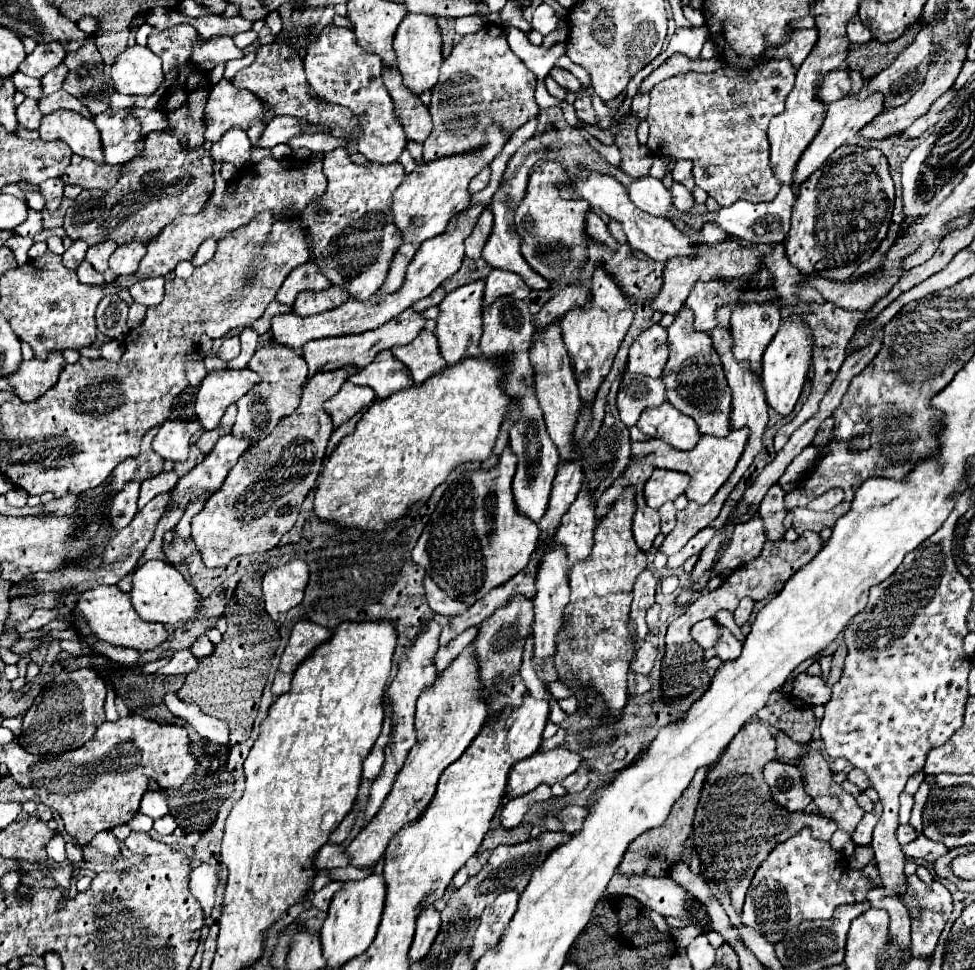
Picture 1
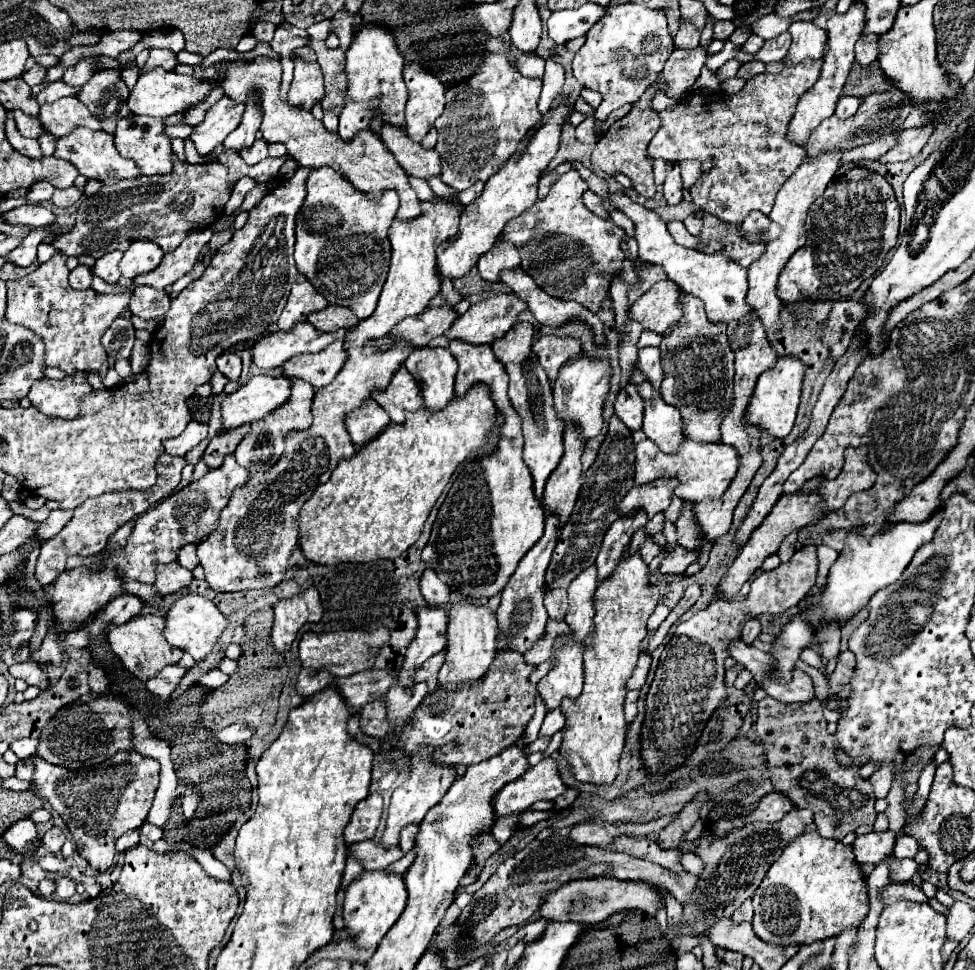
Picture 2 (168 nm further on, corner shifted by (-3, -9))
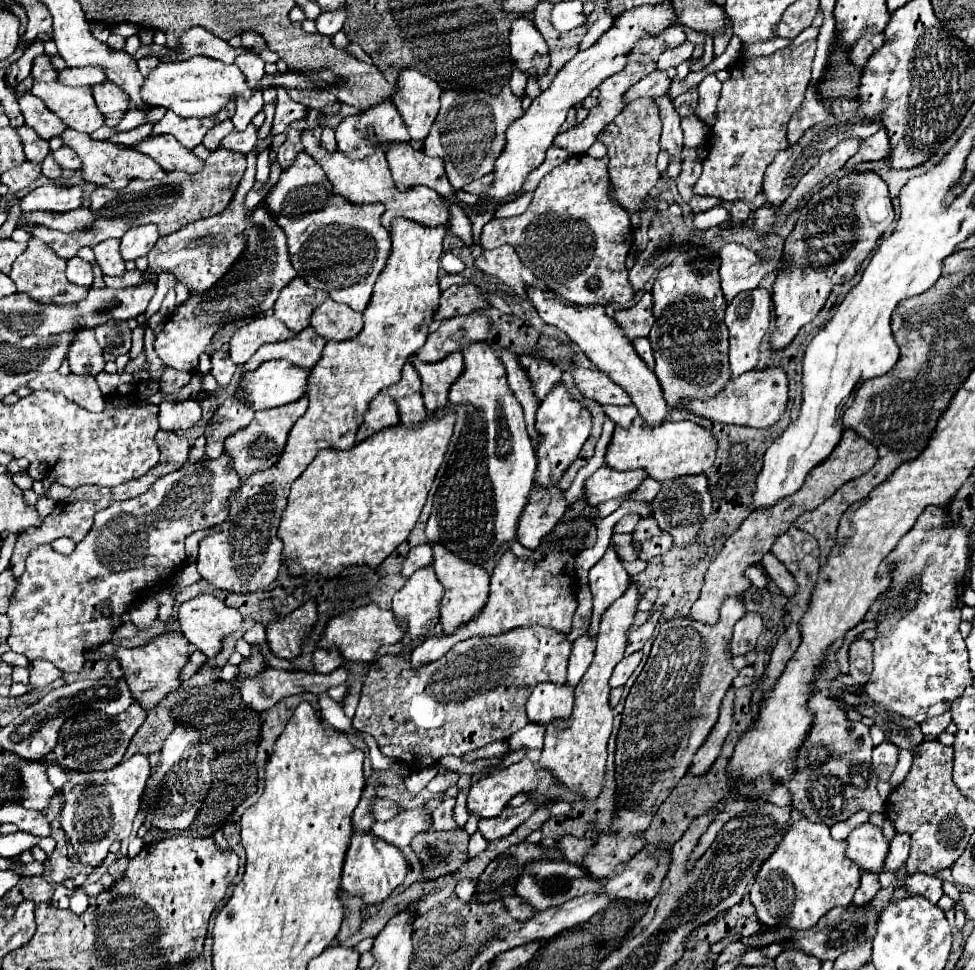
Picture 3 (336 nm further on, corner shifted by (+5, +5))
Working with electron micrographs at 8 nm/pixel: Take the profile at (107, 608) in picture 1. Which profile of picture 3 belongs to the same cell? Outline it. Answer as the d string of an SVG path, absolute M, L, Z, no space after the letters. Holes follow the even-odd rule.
M164 632L156 636L154 640L138 646L138 648L124 648L116 646L114 656L120 662L120 668L124 672L124 680L134 696L136 702L142 704L144 710L154 708L168 692L176 690L180 686L178 672L184 666L188 658L188 640L178 632Z

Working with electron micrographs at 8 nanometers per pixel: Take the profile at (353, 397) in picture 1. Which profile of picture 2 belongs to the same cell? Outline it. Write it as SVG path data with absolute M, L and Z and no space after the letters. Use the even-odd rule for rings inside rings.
M370 400L364 408L350 412L348 420L346 420L348 432L350 432L356 448L362 448L372 438L380 436L380 432L384 432L386 426L390 426L390 424L392 424L390 416L374 400Z

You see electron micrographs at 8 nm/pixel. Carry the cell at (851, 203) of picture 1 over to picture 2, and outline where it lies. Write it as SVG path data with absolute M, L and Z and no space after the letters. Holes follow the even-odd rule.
M852 168L844 176L832 180L826 192L810 206L806 218L806 244L792 254L786 262L784 270L780 272L776 294L792 312L798 314L800 306L806 302L826 302L826 300L844 300L848 298L858 286L874 276L890 248L894 248L898 240L898 226L900 226L900 208L894 196L892 186L886 182L884 176L868 170L868 168Z

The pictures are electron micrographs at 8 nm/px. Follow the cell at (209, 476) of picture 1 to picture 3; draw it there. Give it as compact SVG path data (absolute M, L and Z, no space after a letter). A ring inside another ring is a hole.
M228 452L216 460L200 460L184 466L168 476L162 476L152 488L132 500L112 502L108 508L94 516L94 526L76 550L68 556L54 552L50 546L40 546L30 552L22 582L18 580L16 592L10 600L8 618L12 632L8 646L14 652L26 654L28 660L48 660L62 672L76 672L84 664L84 650L110 640L112 630L120 624L120 616L128 610L130 594L134 600L144 596L146 588L166 586L186 560L184 538L196 530L212 528L228 518L228 496L240 488L240 478L230 466Z

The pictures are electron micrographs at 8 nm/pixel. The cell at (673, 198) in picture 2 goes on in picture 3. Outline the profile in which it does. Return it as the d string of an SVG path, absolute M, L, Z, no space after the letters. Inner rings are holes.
M660 96L656 98L656 104L660 106L660 118L662 118L662 136L660 136L660 148L668 152L670 162L666 168L668 178L676 178L680 174L680 152L682 152L682 130L680 130L680 114L676 112L674 104Z

